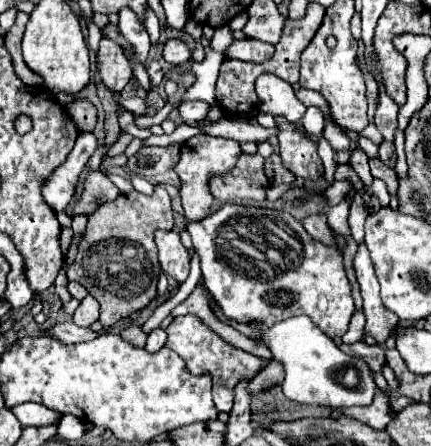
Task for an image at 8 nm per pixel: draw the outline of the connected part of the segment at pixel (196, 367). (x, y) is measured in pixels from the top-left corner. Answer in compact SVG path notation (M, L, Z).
M186 314L178 316L172 320L172 324L166 328L166 348L172 348L178 352L178 356L186 362L186 368L190 374L210 374L214 380L214 404L216 404L216 394L220 394L222 400L230 400L234 404L234 386L242 382L242 378L254 378L260 370L266 368L268 360L252 356L244 350L234 348L232 344L224 342L214 330L210 330L198 316Z

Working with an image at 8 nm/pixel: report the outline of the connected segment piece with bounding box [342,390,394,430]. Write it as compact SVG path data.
M378 390L374 396L374 402L370 406L354 406L354 408L342 408L342 412L350 418L356 418L376 430L384 430L386 424L392 420L392 412L390 412L390 398Z

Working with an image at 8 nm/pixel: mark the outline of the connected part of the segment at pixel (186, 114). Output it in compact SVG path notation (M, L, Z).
M190 100L190 102L182 102L178 110L180 110L180 116L182 116L184 122L194 122L194 120L206 118L210 104L202 102L202 100Z

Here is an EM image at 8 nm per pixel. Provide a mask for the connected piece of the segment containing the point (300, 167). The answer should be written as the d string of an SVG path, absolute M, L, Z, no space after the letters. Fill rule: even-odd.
M276 118L276 124L280 128L278 140L282 164L298 178L306 180L322 178L324 166L318 156L318 146L304 134L296 132L296 126L286 122L284 118Z

